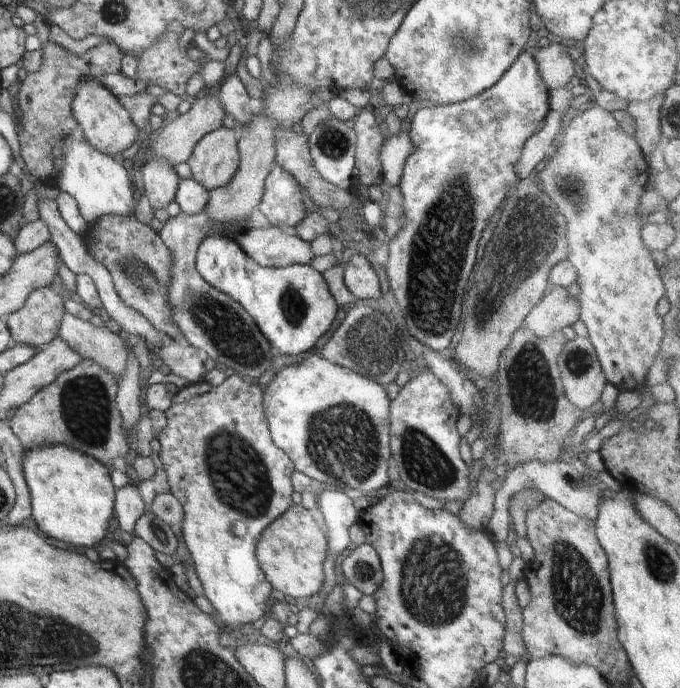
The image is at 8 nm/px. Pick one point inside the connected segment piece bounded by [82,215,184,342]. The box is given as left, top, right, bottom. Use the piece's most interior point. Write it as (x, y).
(140, 265)

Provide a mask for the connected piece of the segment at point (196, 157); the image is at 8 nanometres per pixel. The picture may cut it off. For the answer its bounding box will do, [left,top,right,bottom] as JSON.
[187,127,240,191]

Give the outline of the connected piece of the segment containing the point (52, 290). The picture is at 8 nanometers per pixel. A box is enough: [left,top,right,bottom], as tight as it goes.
[3,286,64,350]

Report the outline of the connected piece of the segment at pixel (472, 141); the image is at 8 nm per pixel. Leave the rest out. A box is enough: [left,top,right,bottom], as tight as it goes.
[386,50,548,352]

